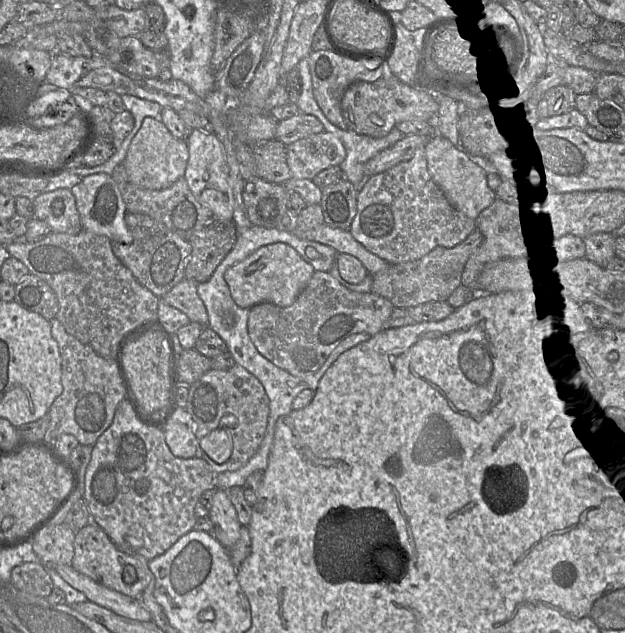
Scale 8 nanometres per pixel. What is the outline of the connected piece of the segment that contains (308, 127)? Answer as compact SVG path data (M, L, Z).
M297 114L289 119L279 121L275 140L285 146L297 140L325 131L323 124L313 115Z

